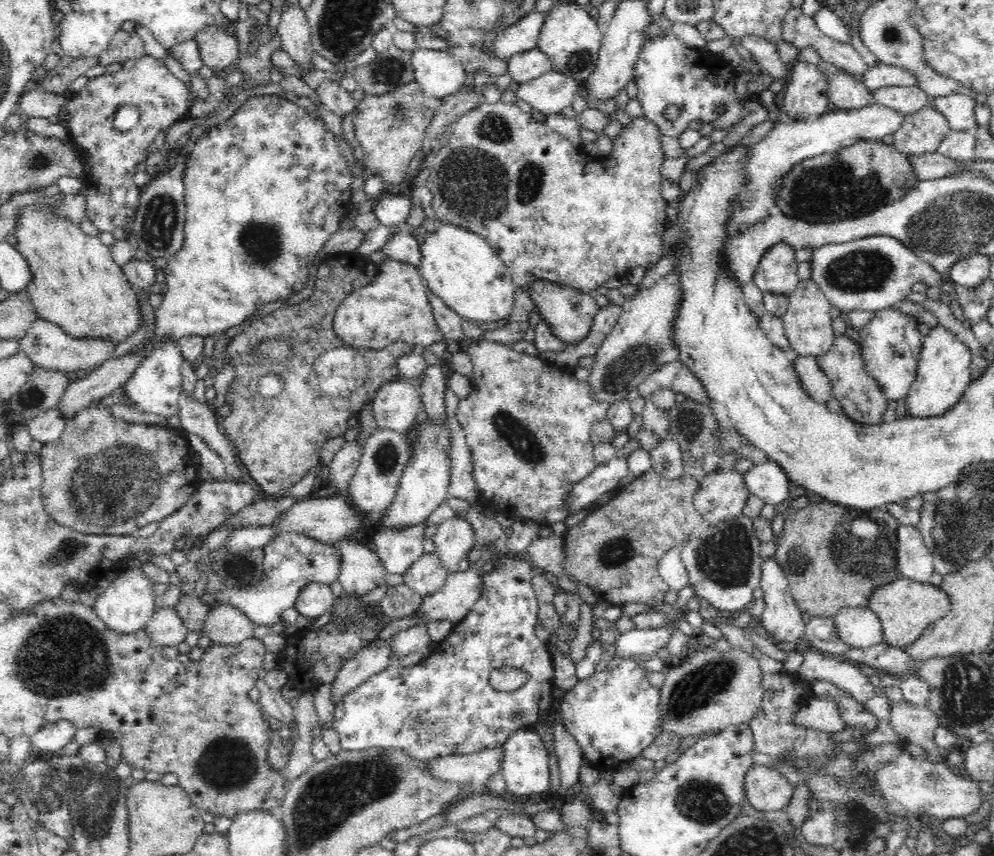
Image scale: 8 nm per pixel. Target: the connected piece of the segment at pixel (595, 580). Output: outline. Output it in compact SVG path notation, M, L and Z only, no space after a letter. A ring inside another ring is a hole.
M654 469L647 470L636 477L630 484L624 488L618 489L618 492L614 498L612 498L608 504L602 507L593 508L591 512L587 514L583 521L580 521L573 528L566 530L562 535L563 543L563 574L569 579L575 581L576 583L583 584L586 588L594 591L600 598L605 602L609 602L613 606L622 607L626 602L630 604L644 604L644 606L650 606L652 609L658 605L664 604L666 596L668 596L668 591L670 586L668 582L662 578L660 575L660 560L679 544L684 542L683 540L688 538L690 534L697 533L702 527L704 527L703 516L699 514L699 511L694 507L693 497L699 487L699 481L692 474L684 473L680 478L664 478L658 471Z

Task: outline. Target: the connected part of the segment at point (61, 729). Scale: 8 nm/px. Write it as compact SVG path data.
M59 720L44 726L31 737L31 744L44 753L59 751L76 738L78 725L72 721Z

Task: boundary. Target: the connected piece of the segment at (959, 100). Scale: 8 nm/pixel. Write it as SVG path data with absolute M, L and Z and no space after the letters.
M954 94L946 97L931 98L930 105L936 107L946 115L952 131L966 131L976 129L978 119L976 119L976 101L973 95Z

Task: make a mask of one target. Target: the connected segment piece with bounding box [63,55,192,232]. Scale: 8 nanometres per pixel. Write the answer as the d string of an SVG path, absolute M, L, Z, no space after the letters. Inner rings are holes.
M148 55L124 61L117 72L106 71L94 79L88 79L86 86L80 92L66 95L63 108L66 110L66 118L68 118L65 127L68 140L75 146L77 154L86 165L86 169L89 170L87 176L82 178L85 182L85 216L98 227L99 232L112 232L120 227L127 229L132 223L137 214L143 188L134 182L134 176L144 166L152 152L156 150L156 134L188 115L191 103L190 88L183 81L174 77L165 64ZM126 103L138 105L140 122L132 130L121 131L114 126L115 114L120 106L124 106Z

